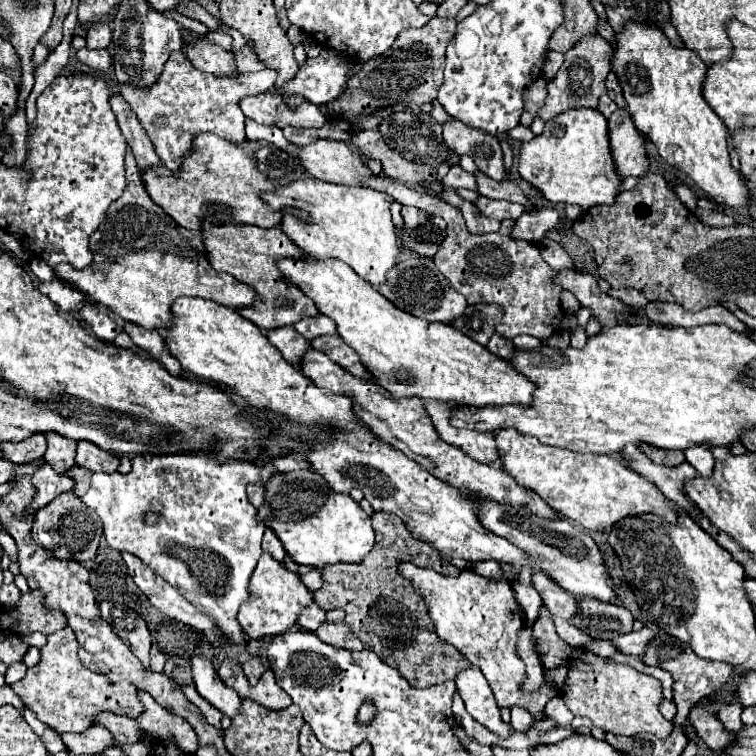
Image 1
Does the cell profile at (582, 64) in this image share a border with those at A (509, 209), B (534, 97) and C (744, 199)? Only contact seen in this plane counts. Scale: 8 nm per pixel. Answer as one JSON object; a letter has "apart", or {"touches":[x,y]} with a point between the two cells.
{"A":"apart","B":{"touches":[545,99]},"C":{"touches":[611,59]}}

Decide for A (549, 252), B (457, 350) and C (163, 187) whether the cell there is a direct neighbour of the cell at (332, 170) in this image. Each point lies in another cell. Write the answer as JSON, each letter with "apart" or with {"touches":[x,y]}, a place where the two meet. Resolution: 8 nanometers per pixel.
{"A":"apart","B":"apart","C":{"touches":[302,165]}}

